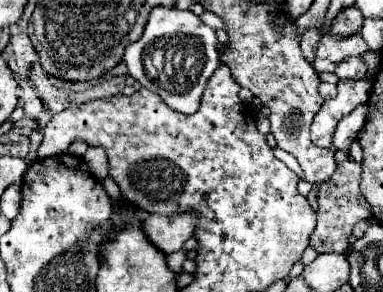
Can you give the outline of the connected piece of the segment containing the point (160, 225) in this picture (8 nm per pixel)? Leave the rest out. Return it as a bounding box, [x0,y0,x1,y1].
[142,214,196,254]

